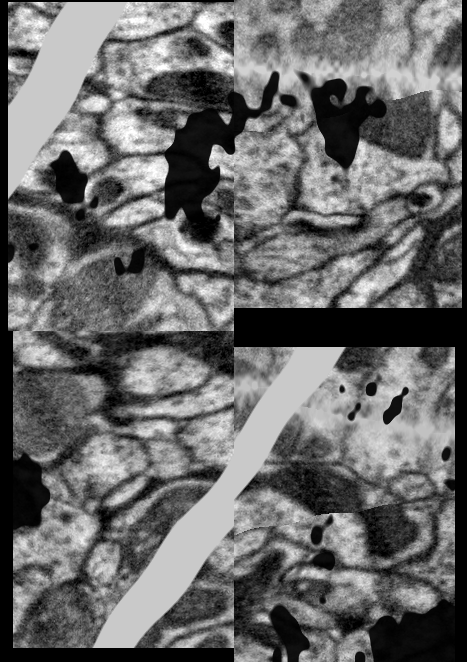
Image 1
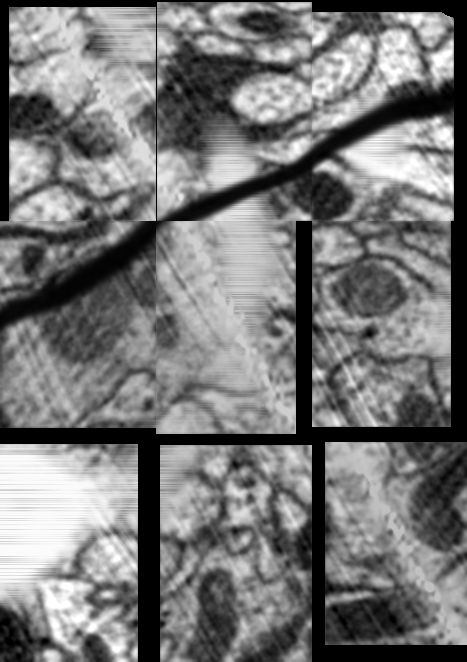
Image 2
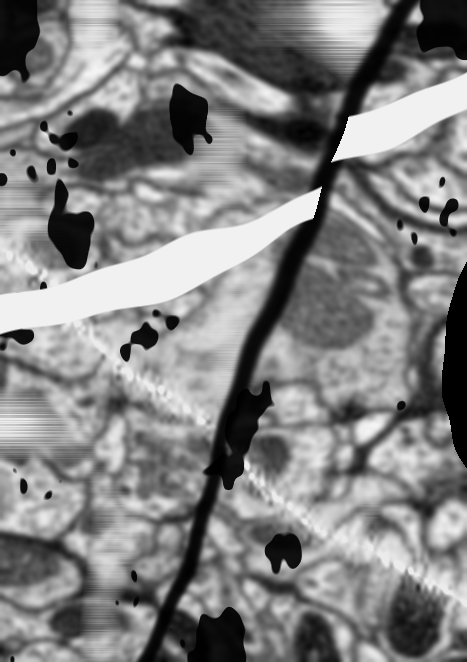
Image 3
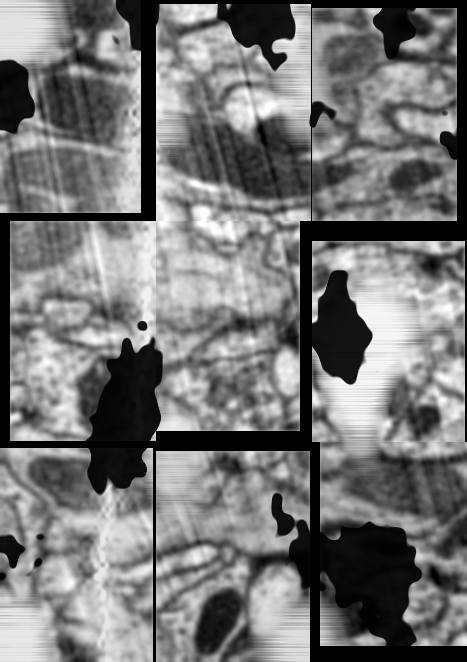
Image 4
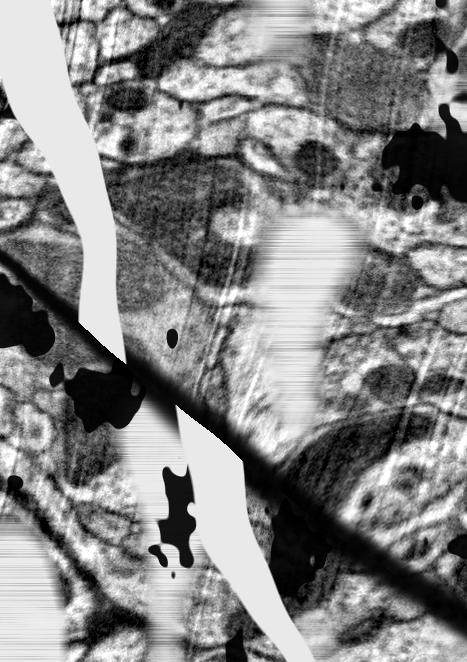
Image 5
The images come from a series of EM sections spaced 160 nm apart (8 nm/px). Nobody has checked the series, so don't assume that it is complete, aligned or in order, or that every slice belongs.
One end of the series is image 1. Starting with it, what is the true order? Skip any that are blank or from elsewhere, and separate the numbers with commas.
1, 5, 2, 3, 4

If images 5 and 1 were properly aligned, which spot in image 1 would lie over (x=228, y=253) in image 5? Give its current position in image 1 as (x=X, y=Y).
(x=214, y=587)

